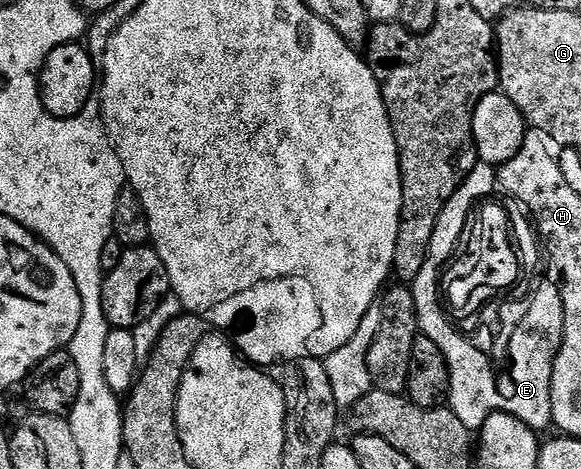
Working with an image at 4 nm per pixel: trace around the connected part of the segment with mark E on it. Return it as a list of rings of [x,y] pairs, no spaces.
[[[478,163],[464,178],[462,185],[452,194],[452,198],[444,206],[440,218],[434,227],[432,242],[428,250],[428,258],[424,262],[424,270],[412,281],[415,296],[415,309],[418,311],[418,326],[421,335],[432,338],[446,359],[450,371],[450,391],[448,407],[455,412],[464,426],[471,430],[481,428],[485,419],[493,412],[510,412],[518,416],[528,427],[542,434],[552,424],[552,374],[554,359],[558,356],[563,342],[564,302],[561,287],[555,282],[538,280],[540,260],[526,260],[526,256],[514,256],[516,260],[516,276],[510,284],[500,284],[498,288],[490,288],[488,296],[482,296],[480,290],[472,290],[476,284],[468,284],[468,304],[458,310],[450,310],[452,300],[448,300],[448,292],[452,284],[470,278],[478,270],[480,247],[466,246],[458,239],[460,222],[465,219],[471,197],[486,196],[498,187],[498,174],[495,165]]]

